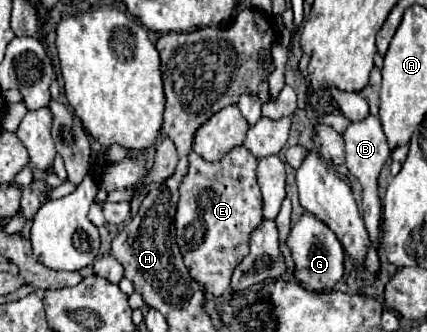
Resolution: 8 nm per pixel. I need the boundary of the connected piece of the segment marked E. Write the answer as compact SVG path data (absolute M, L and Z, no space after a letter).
M241 145L235 147L231 153L227 153L219 163L209 163L201 159L197 153L189 155L189 173L185 175L179 193L179 207L175 217L175 237L177 245L181 249L185 267L189 269L189 275L213 297L221 297L229 291L229 281L233 269L247 257L249 253L249 235L251 231L263 221L261 215L261 191L257 185L257 159Z

